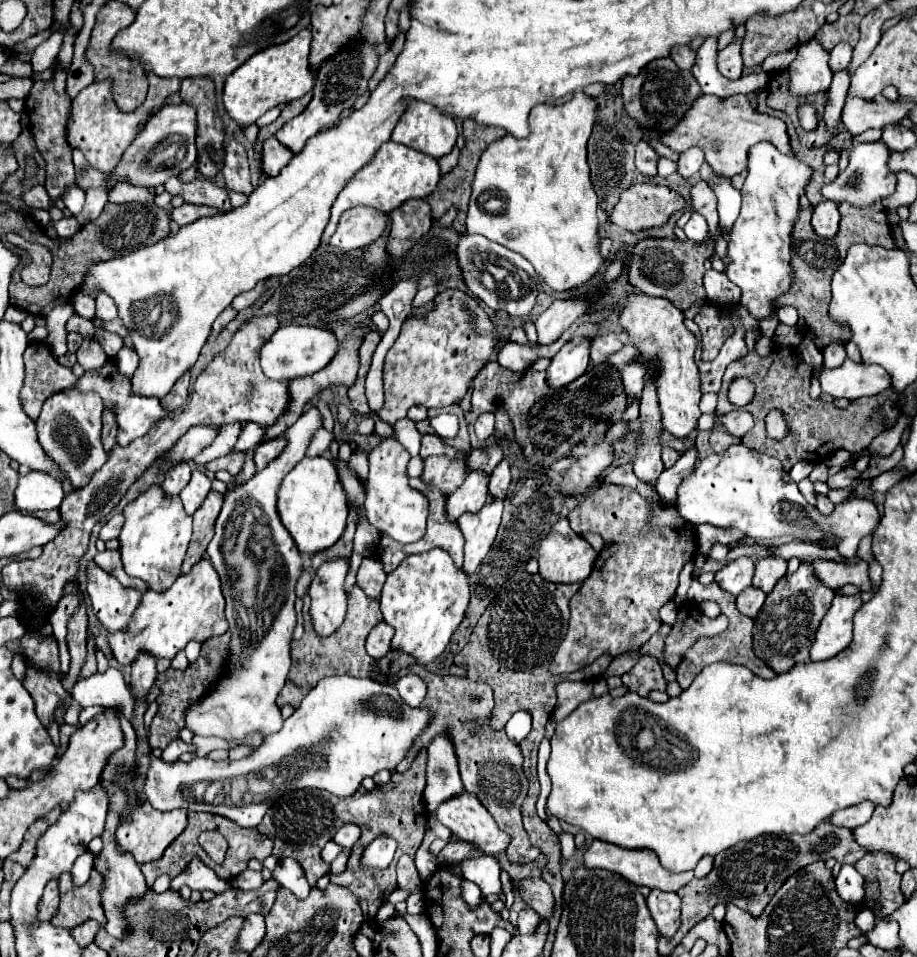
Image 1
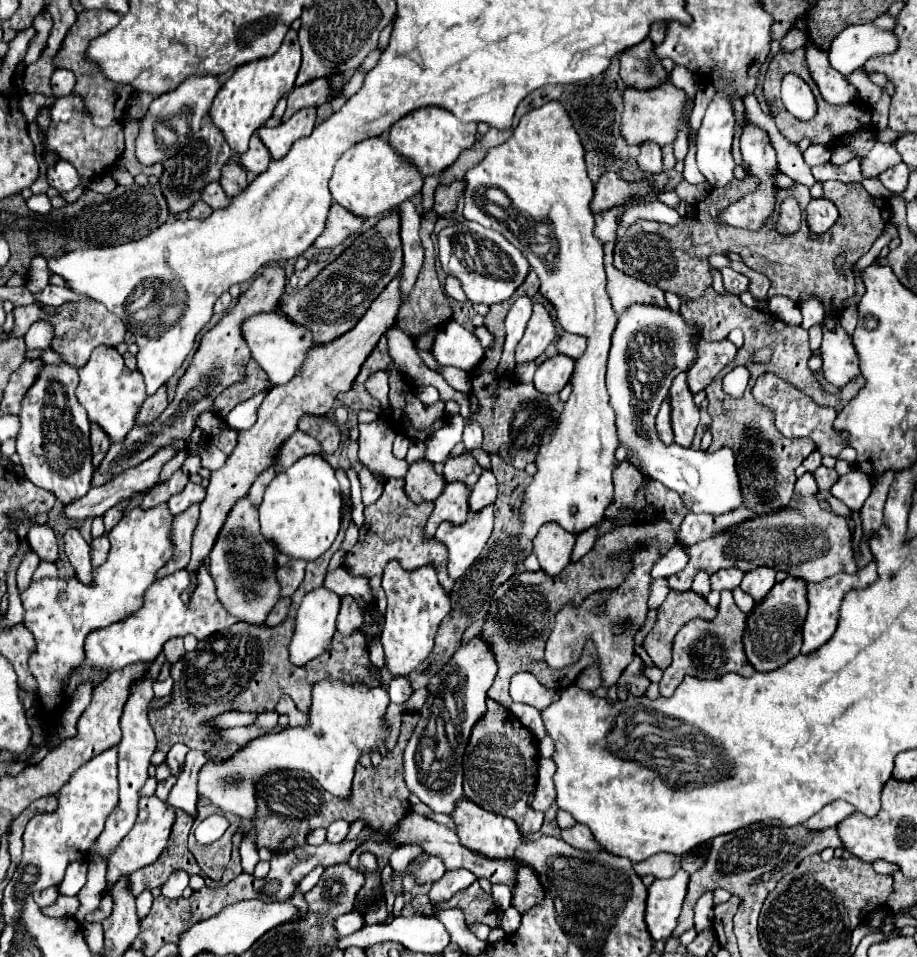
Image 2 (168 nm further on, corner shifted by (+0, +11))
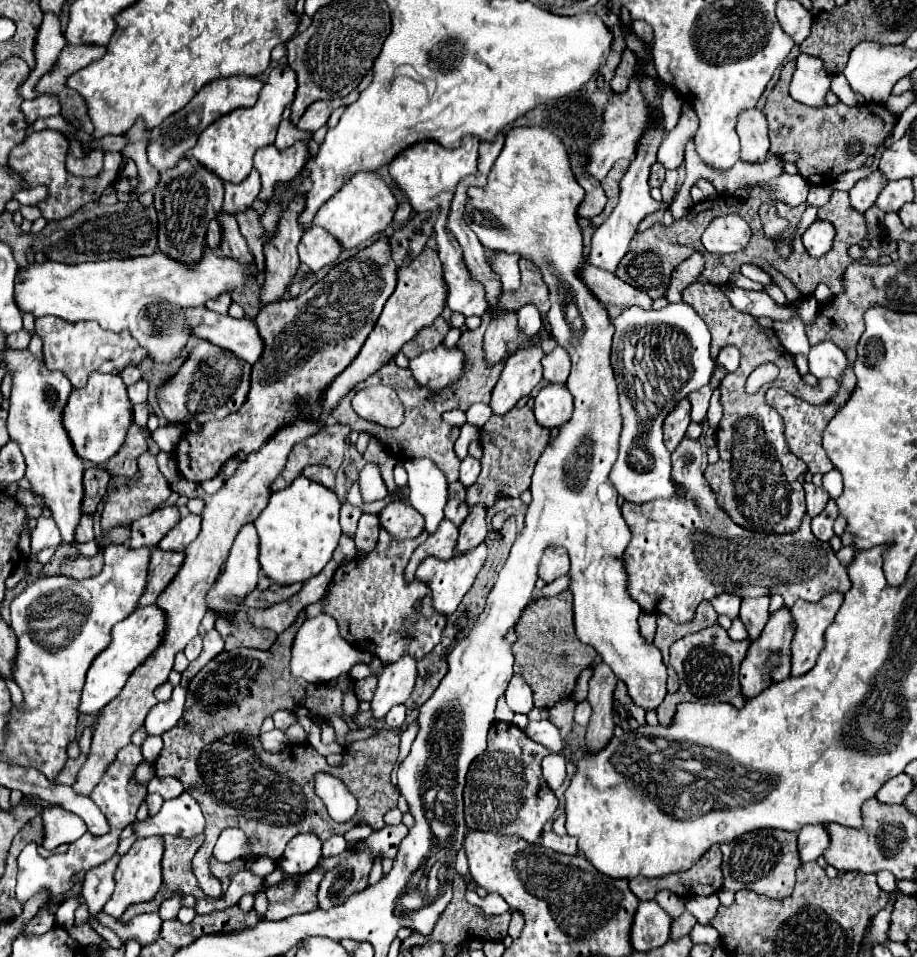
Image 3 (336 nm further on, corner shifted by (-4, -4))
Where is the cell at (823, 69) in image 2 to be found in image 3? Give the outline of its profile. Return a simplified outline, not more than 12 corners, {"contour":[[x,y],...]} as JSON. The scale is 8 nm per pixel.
{"contour":[[800,55],[790,81],[798,103],[824,107],[832,77]]}

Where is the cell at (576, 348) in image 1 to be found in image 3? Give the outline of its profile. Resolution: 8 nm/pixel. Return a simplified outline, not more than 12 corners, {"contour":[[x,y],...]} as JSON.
{"contour":[[546,385],[534,401],[536,421],[548,431],[572,417],[566,385]]}

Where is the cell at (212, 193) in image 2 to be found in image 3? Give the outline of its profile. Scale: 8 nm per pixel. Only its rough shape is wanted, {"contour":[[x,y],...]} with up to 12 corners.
{"contour":[[218,215],[224,229],[220,251],[238,263],[252,265],[252,253],[238,231],[236,219]]}

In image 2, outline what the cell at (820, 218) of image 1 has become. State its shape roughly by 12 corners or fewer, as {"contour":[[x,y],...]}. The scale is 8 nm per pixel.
{"contour":[[814,198],[806,208],[812,232],[822,234],[838,216],[828,198]]}

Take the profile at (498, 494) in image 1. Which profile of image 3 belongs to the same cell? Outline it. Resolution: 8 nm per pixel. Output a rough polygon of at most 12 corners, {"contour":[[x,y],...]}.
{"contour":[[476,505],[460,525],[456,551],[486,539],[486,511]]}

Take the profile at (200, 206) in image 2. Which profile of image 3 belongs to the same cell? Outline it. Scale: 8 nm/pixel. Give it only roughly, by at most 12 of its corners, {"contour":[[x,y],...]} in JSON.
{"contour":[[214,219],[208,225],[206,245],[218,251],[222,241],[222,227]]}

